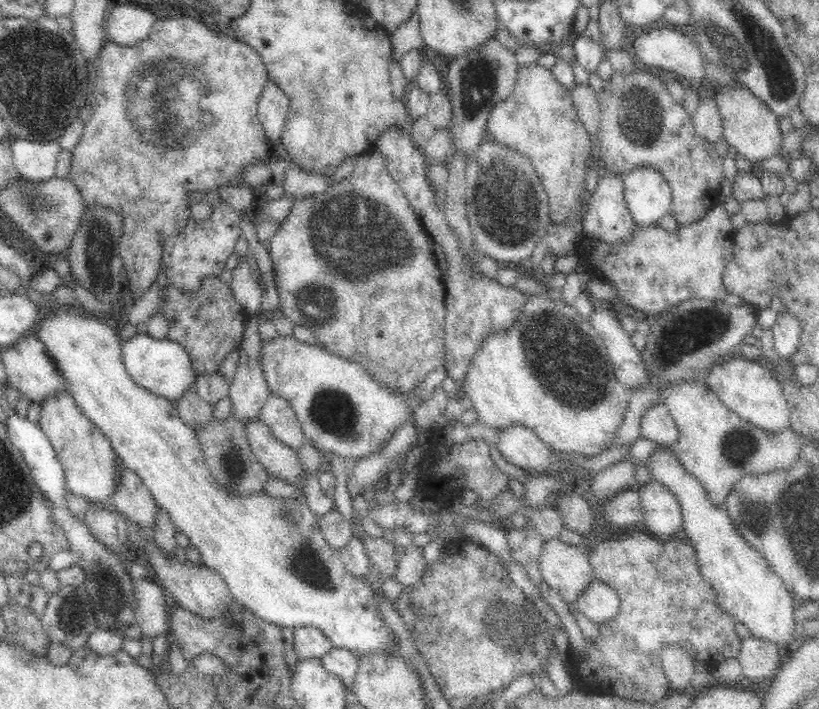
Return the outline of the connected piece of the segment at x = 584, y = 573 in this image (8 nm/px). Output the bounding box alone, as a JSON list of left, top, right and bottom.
[538,537,593,603]

